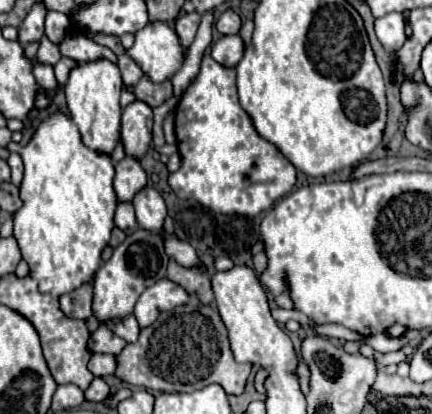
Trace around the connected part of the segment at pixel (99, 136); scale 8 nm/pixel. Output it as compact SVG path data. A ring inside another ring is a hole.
M109 60L79 62L79 66L71 70L71 76L65 84L69 116L77 124L83 144L99 154L111 156L111 152L115 150L115 146L119 142L119 122L121 122L119 94L121 94L121 86L123 86L121 72Z

